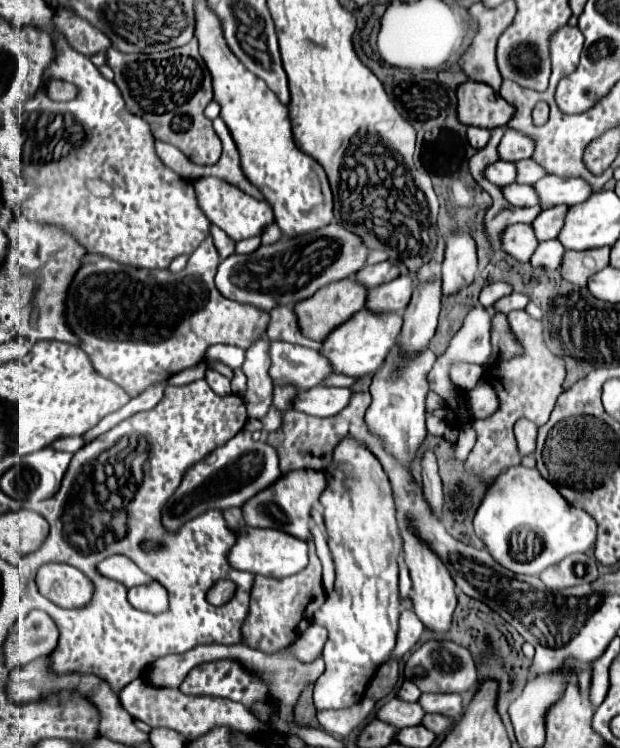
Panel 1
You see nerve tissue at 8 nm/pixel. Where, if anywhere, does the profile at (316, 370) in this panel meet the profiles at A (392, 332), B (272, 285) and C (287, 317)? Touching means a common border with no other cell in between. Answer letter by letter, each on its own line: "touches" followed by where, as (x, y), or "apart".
A: touches (328, 359)
B: apart
C: touches (297, 344)

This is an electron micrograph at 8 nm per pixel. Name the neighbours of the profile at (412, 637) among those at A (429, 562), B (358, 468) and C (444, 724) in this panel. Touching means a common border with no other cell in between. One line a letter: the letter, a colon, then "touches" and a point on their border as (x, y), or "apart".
A: touches (419, 620)
B: touches (396, 634)
C: apart

